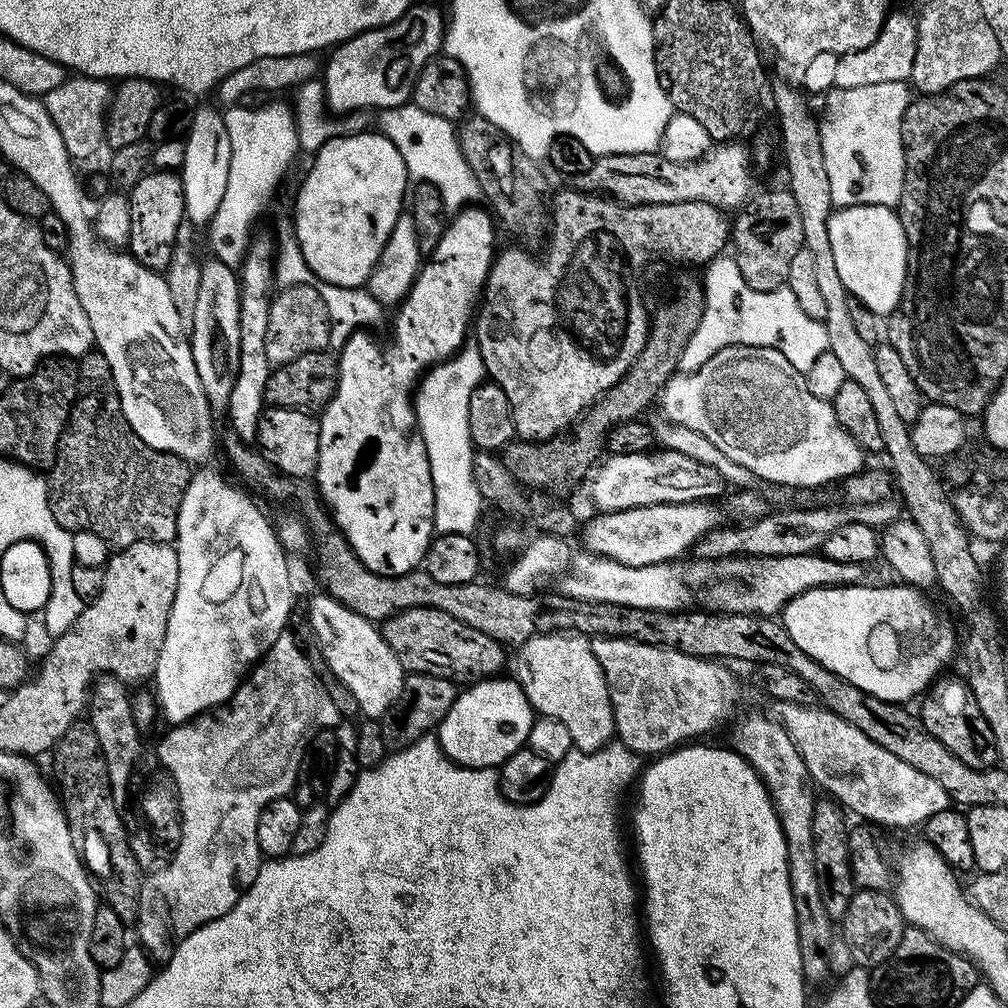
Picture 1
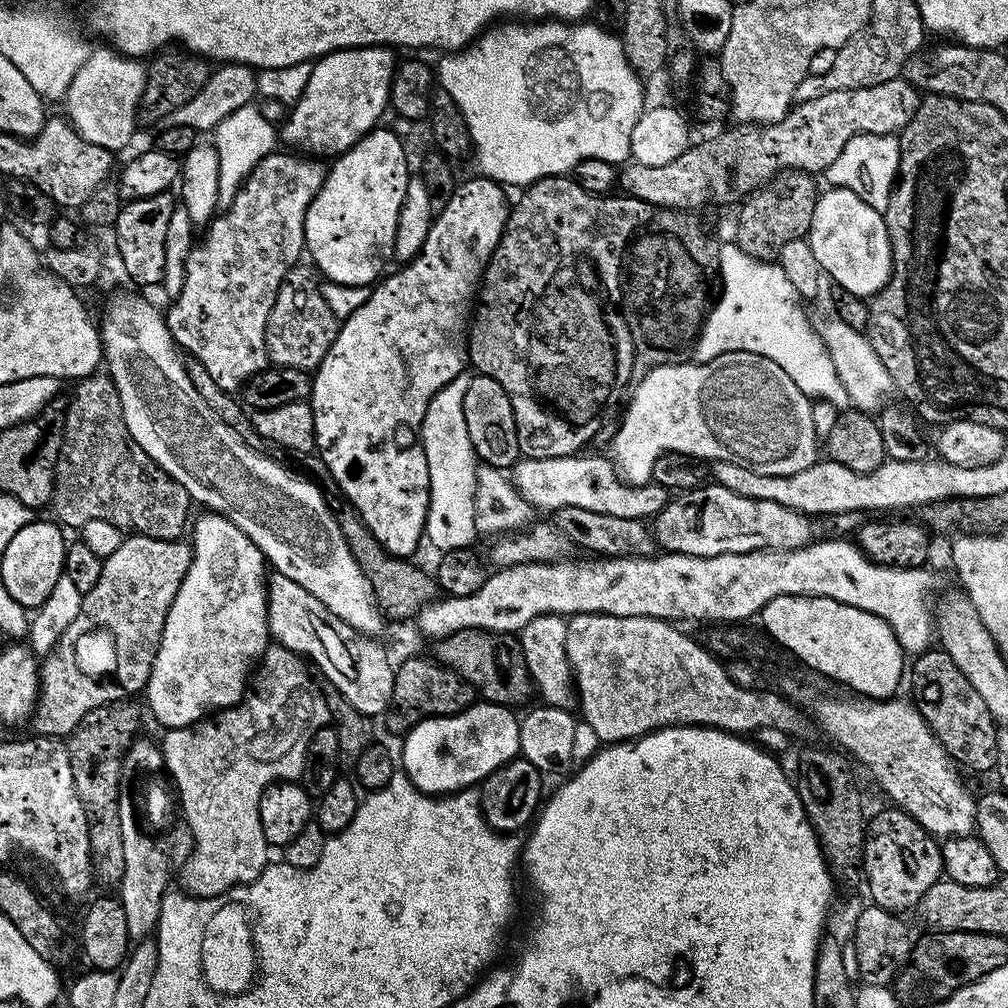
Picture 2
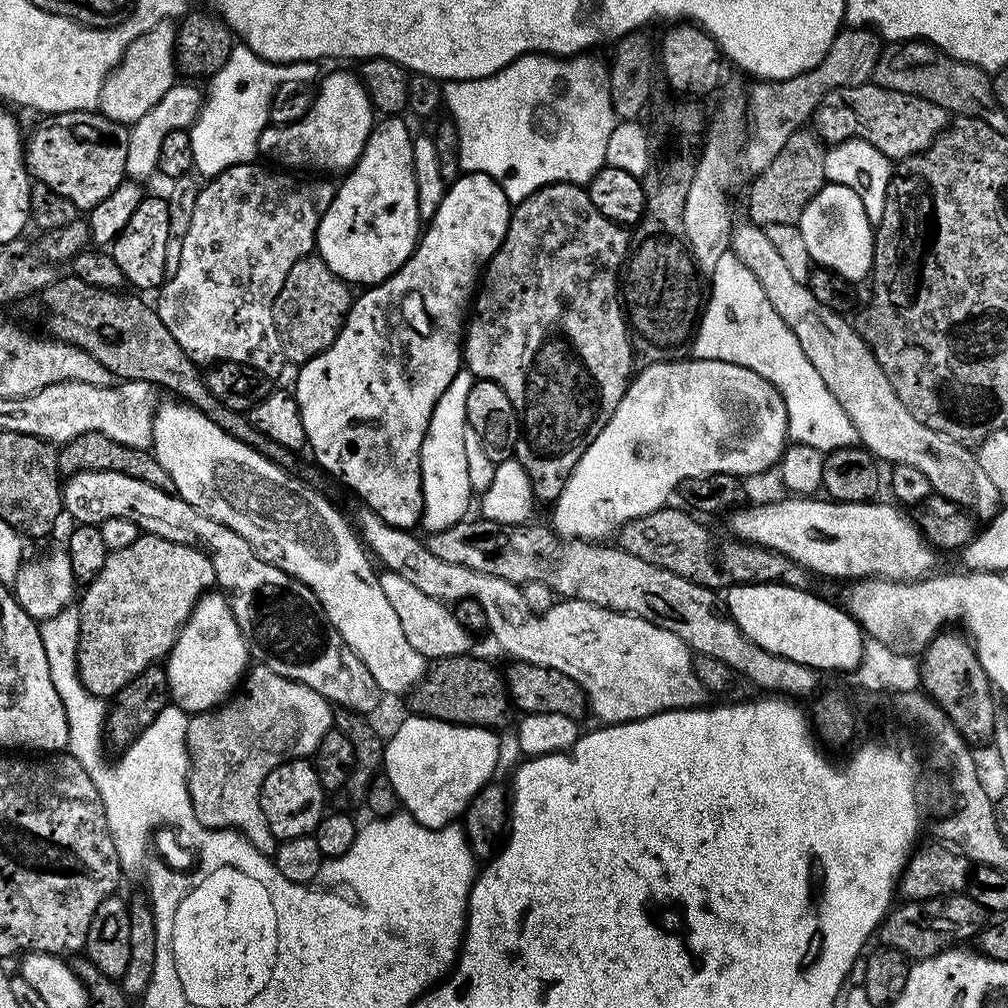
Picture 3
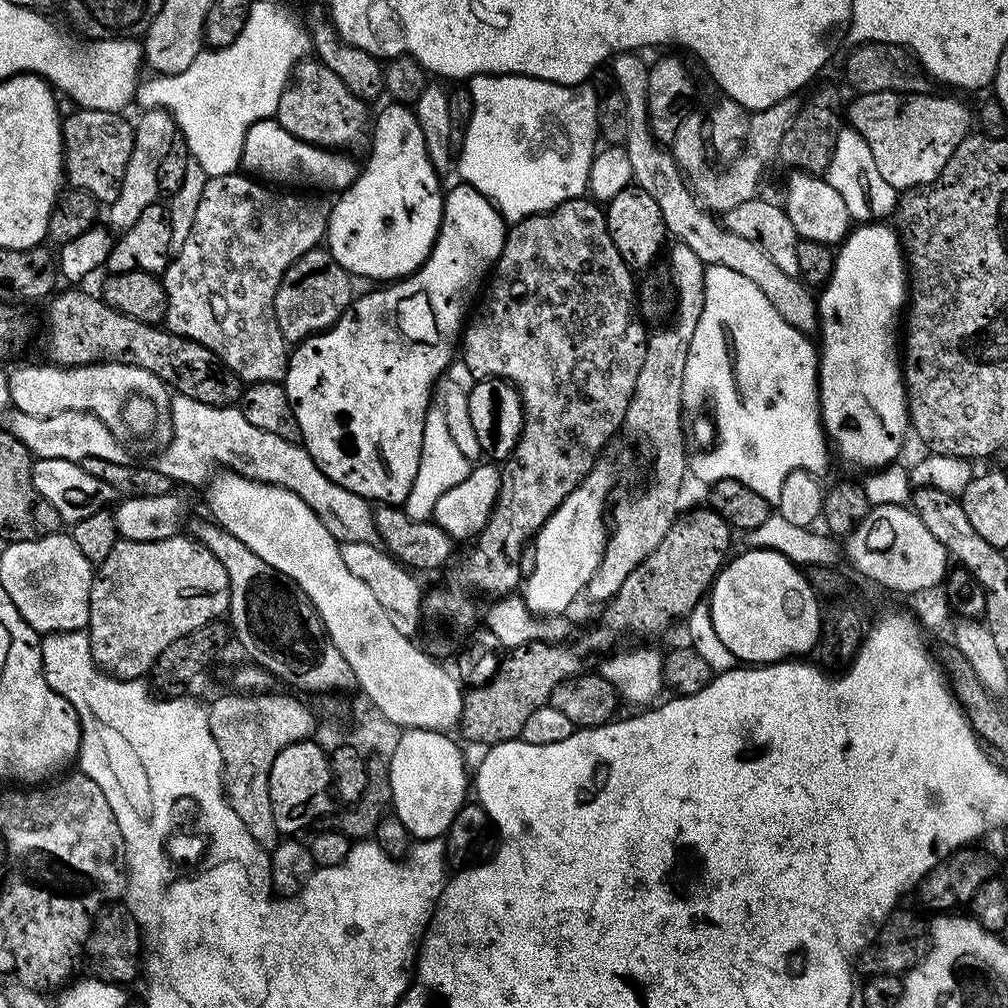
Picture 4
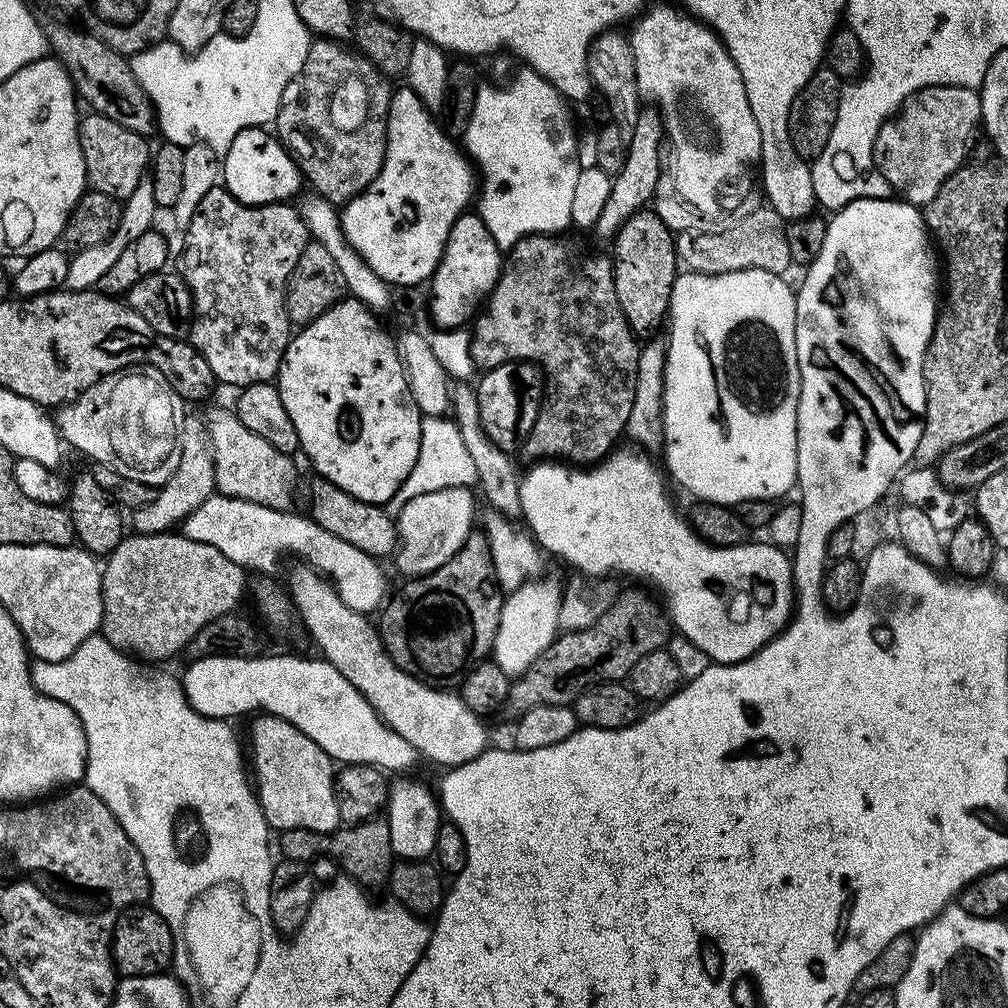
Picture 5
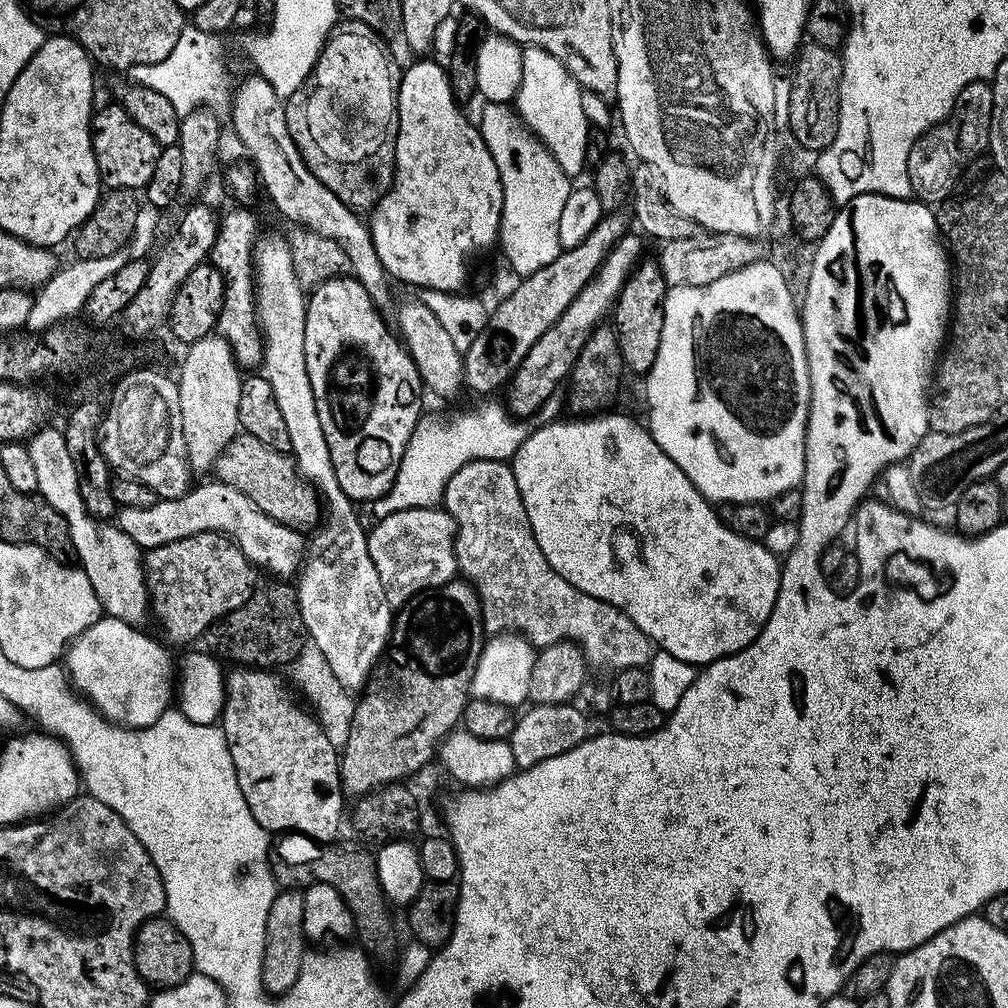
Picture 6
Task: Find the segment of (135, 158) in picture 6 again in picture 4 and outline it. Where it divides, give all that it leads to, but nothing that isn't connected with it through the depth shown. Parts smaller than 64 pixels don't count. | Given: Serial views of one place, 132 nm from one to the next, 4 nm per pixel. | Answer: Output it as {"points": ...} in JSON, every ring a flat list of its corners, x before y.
{"points":[[80,108,63,117,64,129,64,175,71,187,90,194,101,205,107,206,118,198,118,190,122,186,122,178,126,174,126,162,130,162,130,150,134,150,134,134,136,133,133,121,127,120,127,115,106,110,90,110]]}

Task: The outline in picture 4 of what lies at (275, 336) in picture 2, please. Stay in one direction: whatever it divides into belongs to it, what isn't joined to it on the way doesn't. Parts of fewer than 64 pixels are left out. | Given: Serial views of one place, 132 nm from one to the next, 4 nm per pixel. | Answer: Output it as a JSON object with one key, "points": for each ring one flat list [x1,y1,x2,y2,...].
{"points":[[323,247,311,248,302,258,298,258,286,270,274,298,274,314,278,330,289,345,295,346,301,340,309,340,331,328,340,321,340,316,354,299,352,292,353,277]]}

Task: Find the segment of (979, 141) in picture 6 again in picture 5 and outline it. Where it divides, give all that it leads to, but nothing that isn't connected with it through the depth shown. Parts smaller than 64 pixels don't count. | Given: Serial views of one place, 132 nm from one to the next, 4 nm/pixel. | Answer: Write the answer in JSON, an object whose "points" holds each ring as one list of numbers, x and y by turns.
{"points":[[939,84,933,88,920,88,914,95,907,97,907,99,905,99,901,104,904,105,902,105,901,108,898,108,898,114,893,115,884,123,884,125,882,125,882,127,880,127,879,132,876,135,876,141,874,142,874,158,876,159,878,170,886,178,886,182,891,186,893,193,895,193,899,199,909,204,923,206,929,204,929,202,933,200,933,198,938,194,938,190,942,190,946,178,950,178,950,174,957,172,957,170,965,163,966,157,964,157,964,155,968,152,968,143,971,142,972,135,975,134,976,128,978,132,978,129,982,124,980,119,980,115,982,114,982,102,980,101,979,91,977,91,975,87,967,84]]}

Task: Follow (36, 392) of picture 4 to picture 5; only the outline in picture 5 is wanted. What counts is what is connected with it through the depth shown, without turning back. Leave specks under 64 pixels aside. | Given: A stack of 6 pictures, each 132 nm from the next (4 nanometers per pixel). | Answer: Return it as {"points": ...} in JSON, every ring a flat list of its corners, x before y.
{"points":[[137,364,135,368,124,368,120,372,104,376,78,399,63,405,55,413,54,419,61,437,67,443,69,440,82,455,89,456,92,462,105,464,125,480,159,486,167,482,170,474,174,474,174,470,178,470,182,454,180,445,182,432,178,426,185,423,184,408,186,401,177,394,174,386,170,386,162,370,152,368,148,364]]}

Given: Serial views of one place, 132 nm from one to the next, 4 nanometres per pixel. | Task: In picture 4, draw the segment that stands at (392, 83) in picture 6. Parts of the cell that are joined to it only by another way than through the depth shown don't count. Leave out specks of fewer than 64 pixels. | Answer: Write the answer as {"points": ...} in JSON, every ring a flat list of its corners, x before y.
{"points":[[305,58,293,68,291,77,278,98,274,119,277,124,290,130,290,134,294,134,294,138,302,138,302,142,317,144,320,148,344,150,349,147,347,144,356,144,363,136,365,139,370,128,368,108,369,105,365,101,350,94,350,90,346,90,346,85,323,62,315,58]]}

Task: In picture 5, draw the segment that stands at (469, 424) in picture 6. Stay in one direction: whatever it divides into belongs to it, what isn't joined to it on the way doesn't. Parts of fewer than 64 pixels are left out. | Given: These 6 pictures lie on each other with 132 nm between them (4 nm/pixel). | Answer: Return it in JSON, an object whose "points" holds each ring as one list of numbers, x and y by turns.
{"points":[[424,416,420,421,420,449,418,462,414,462,414,470,402,482,398,494,390,504,393,509,400,509,410,498,418,498,418,494,430,494,443,488,466,488,477,483,474,462,466,445,462,443,462,434,458,430,455,419,448,416]]}

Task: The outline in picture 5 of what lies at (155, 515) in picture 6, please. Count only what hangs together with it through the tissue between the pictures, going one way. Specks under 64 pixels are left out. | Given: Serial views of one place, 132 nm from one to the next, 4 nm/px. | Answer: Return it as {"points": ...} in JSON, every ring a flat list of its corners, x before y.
{"points":[[214,494,206,498,206,502,202,502,202,506,198,506,198,510,194,510,194,514,190,514,184,520,182,535,194,542,206,542,214,546,214,550,222,550,222,554,226,554,230,562,234,562,239,568,245,570,253,568,253,573,256,574,275,573,274,570,279,566,283,556,301,556,304,559,301,561,305,565,311,566,330,581,336,593,342,598,342,602,355,612,379,613,390,596,388,580,384,577,383,570,380,569,381,561,377,557,366,554,366,550,358,550,358,546,350,546,350,542,342,542,338,534,330,534,330,530,318,526,311,515,299,516,296,510,267,508,258,502]]}

